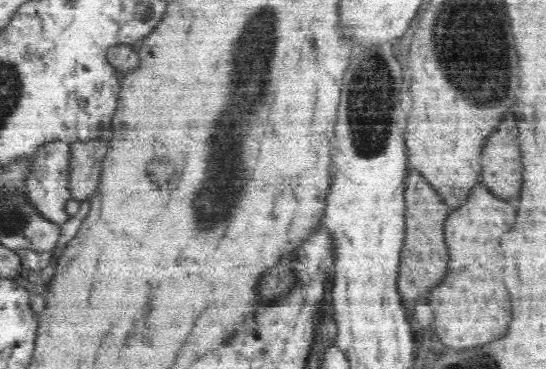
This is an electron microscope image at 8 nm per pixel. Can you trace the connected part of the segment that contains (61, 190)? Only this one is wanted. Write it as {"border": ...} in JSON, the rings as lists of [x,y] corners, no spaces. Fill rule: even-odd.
{"border":[[[46,141],[42,144],[36,153],[34,153],[34,163],[31,165],[30,174],[26,177],[24,183],[24,192],[32,206],[44,218],[61,226],[69,219],[65,207],[67,201],[71,198],[71,192],[68,188],[70,181],[70,144],[64,141]]]}

